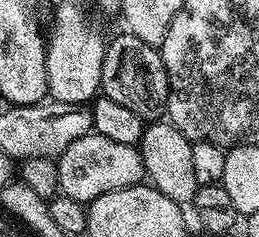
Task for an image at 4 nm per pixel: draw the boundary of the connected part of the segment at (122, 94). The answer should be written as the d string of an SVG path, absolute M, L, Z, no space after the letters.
M128 30L122 31L122 36L110 39L105 46L101 92L111 101L119 102L119 106L141 116L145 122L160 117L157 115L166 111L169 102L167 70L160 51L143 42L143 38L135 38Z

